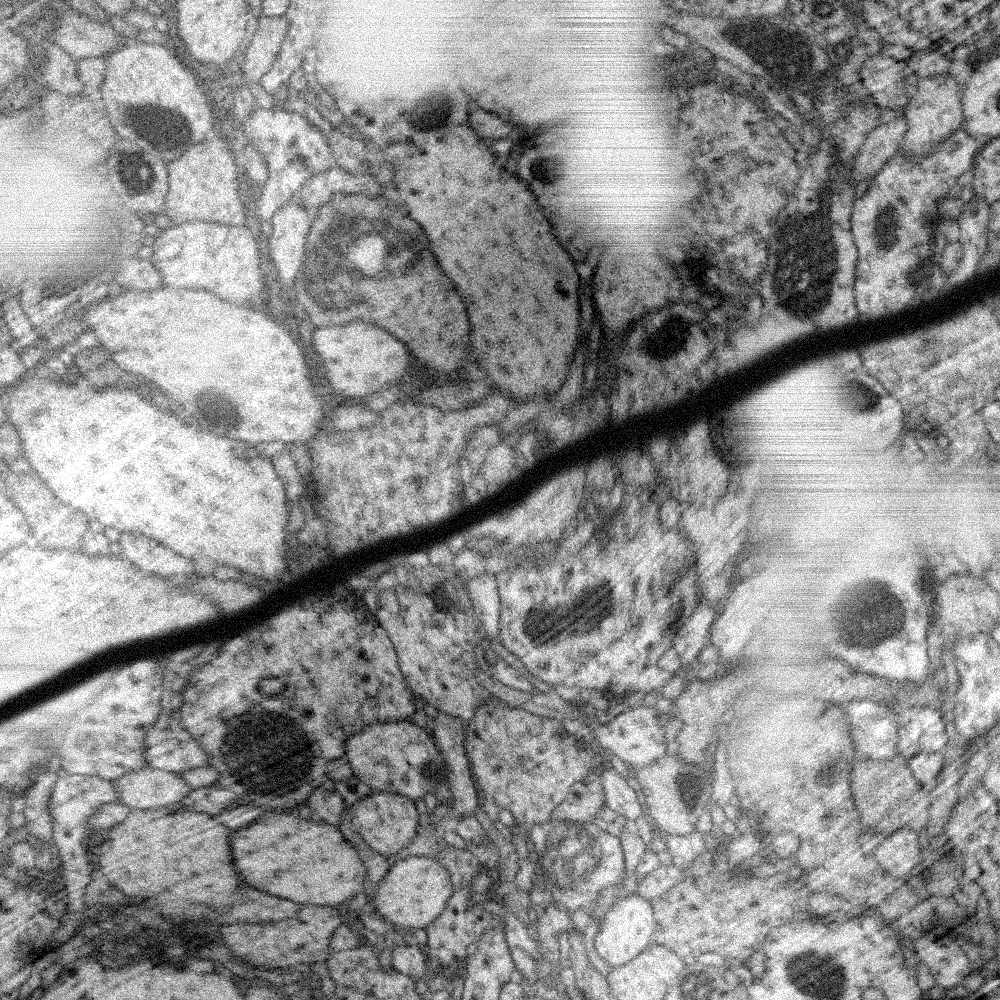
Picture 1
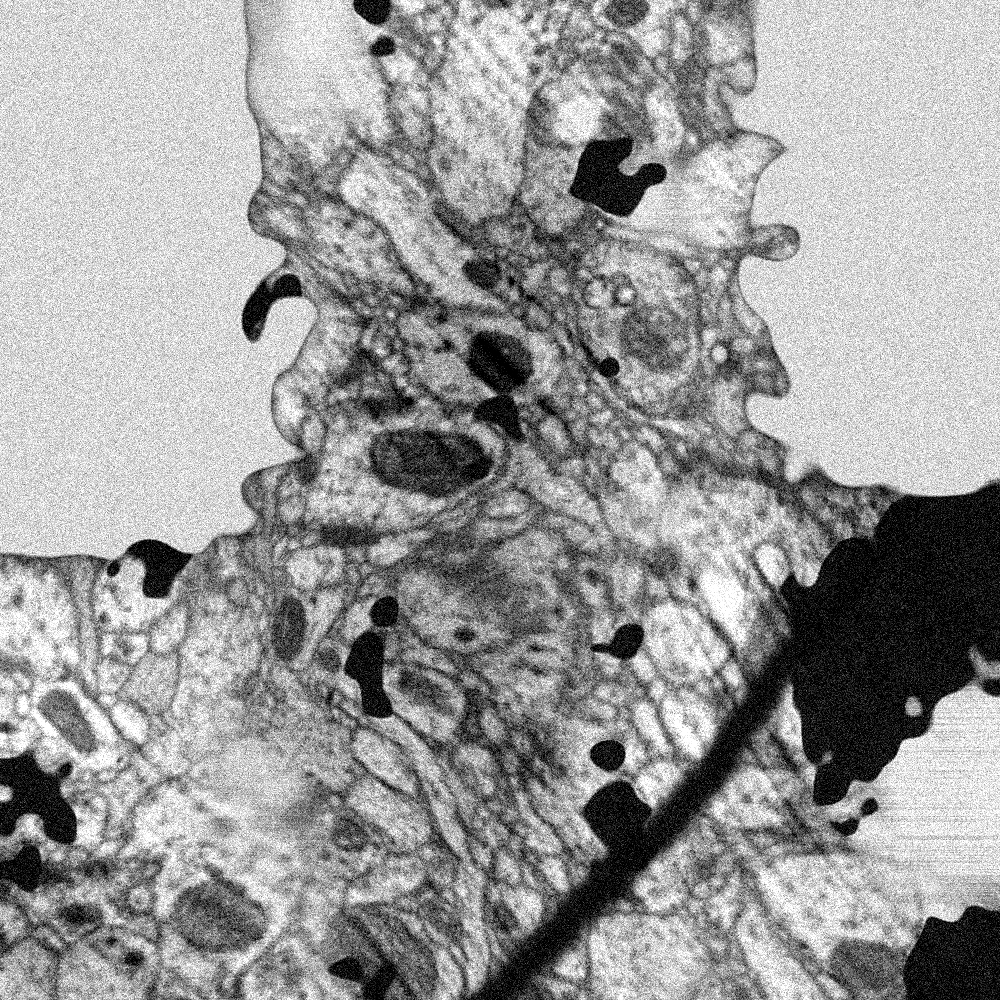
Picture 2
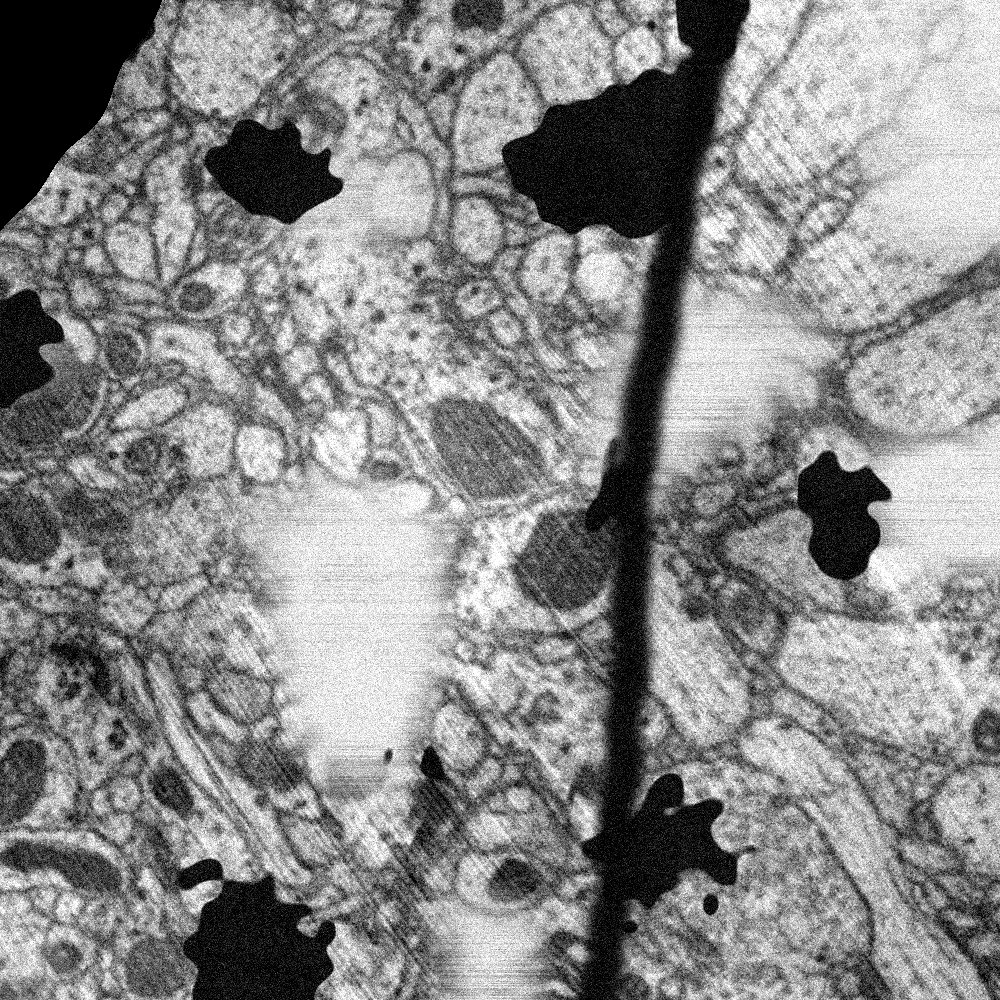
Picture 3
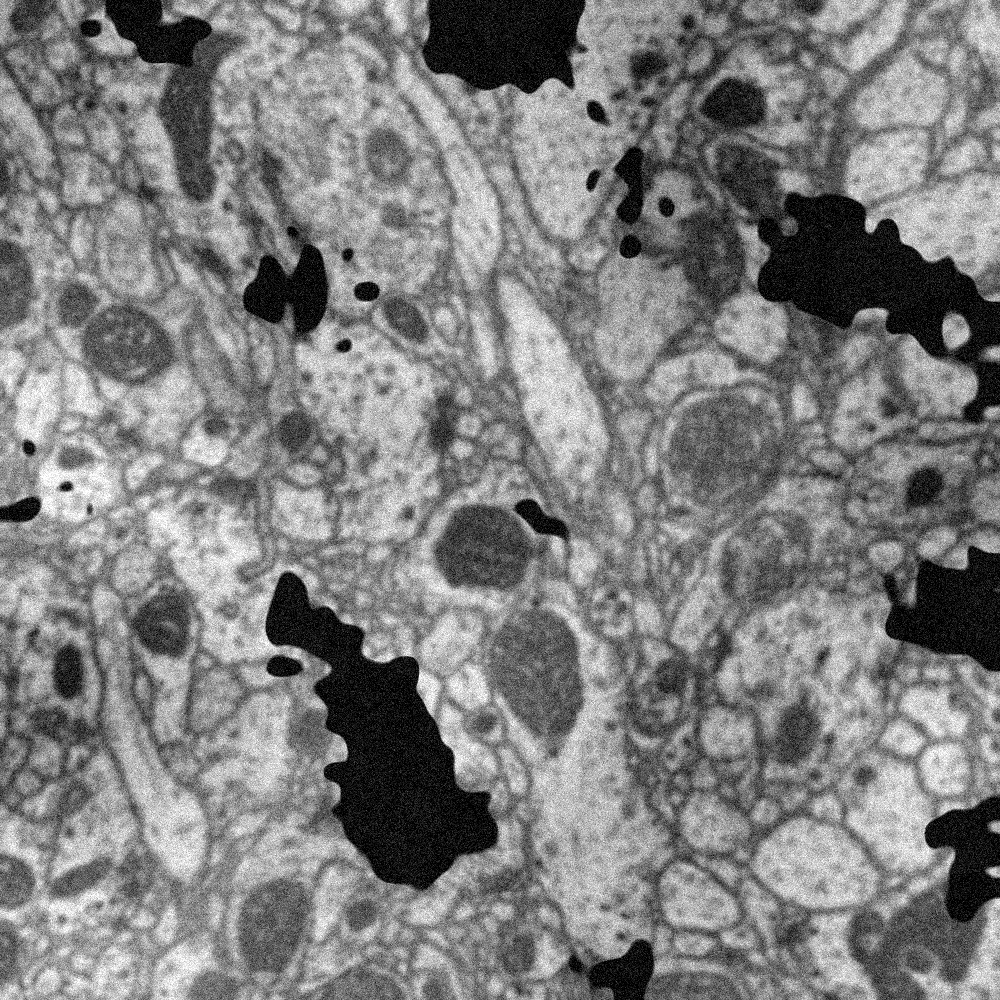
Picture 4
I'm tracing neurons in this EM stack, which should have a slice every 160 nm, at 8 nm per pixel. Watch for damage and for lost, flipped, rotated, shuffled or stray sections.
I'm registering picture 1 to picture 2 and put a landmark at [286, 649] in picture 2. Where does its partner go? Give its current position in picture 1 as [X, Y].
[687, 796]

